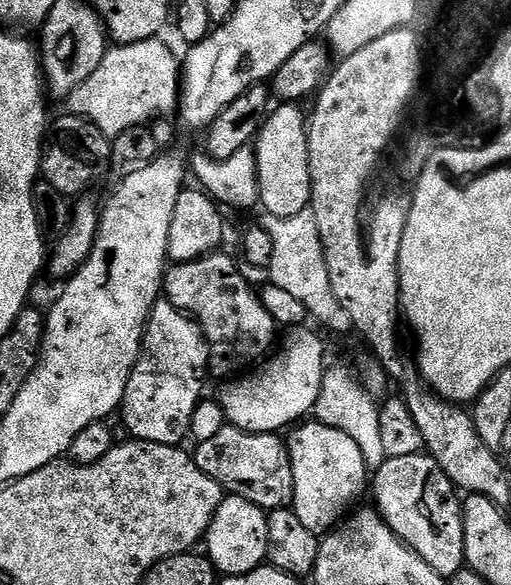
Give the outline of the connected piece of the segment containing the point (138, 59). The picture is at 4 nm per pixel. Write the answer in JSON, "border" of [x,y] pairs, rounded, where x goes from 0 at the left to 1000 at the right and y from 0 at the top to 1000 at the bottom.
{"border":[[[315,67],[231,75],[211,82],[188,123],[133,162],[133,195],[159,198],[192,215],[209,236],[256,217],[286,212],[295,200],[341,191],[354,159],[354,108]]]}

